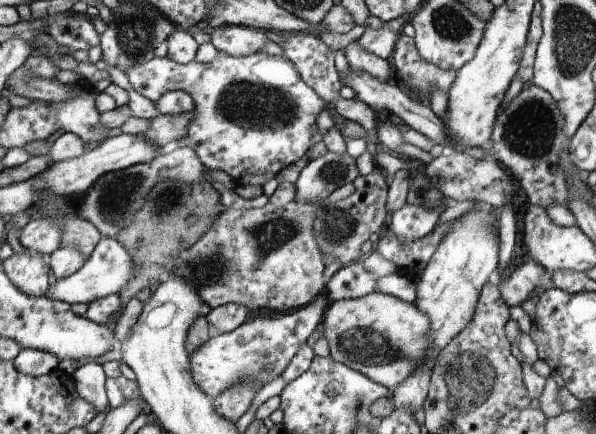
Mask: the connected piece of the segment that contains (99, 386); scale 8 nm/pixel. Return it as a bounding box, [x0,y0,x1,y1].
[72,362,109,413]

